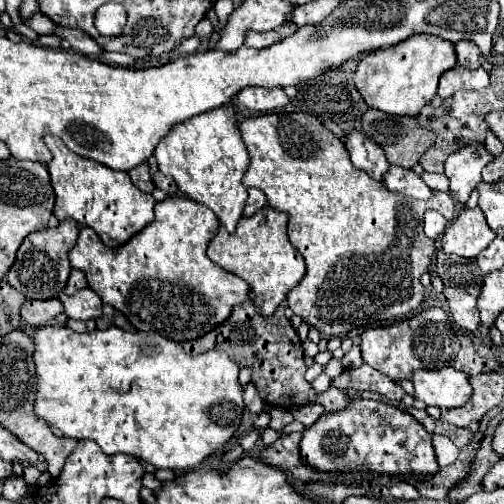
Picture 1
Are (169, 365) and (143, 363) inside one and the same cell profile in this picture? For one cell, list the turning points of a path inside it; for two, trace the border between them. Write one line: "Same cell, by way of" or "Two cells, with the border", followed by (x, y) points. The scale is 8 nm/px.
Same cell, by way of (156, 367)

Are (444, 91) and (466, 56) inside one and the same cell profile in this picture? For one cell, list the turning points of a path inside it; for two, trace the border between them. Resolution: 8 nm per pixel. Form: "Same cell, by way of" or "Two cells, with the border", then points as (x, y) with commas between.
Two cells, with the border (458, 63), (461, 64), (461, 66), (466, 66), (470, 69), (477, 69), (482, 66), (485, 66)

